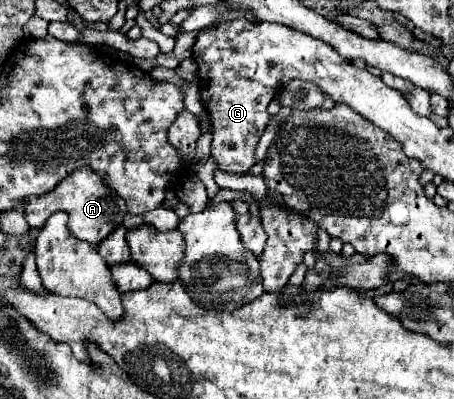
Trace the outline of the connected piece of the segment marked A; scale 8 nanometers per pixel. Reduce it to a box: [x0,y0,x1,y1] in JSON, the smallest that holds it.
[24,168,126,244]

